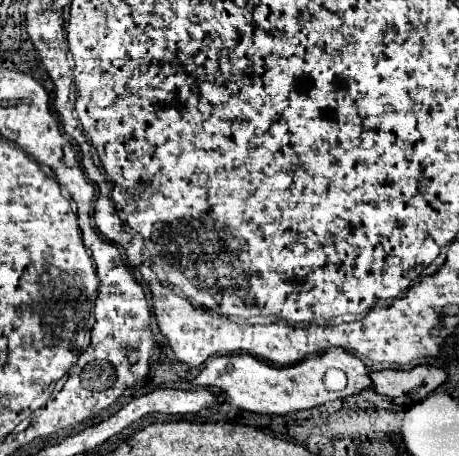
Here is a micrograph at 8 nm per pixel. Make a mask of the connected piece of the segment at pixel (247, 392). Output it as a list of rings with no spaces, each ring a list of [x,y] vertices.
[[[331,348],[329,352],[323,352],[323,354],[311,354],[305,360],[301,360],[301,364],[293,364],[289,368],[269,366],[267,362],[263,362],[255,356],[249,356],[249,354],[211,356],[211,358],[215,358],[215,360],[207,360],[205,368],[199,372],[199,376],[193,380],[193,384],[203,386],[203,388],[213,386],[213,388],[221,390],[233,406],[247,410],[247,412],[257,412],[257,414],[289,414],[289,412],[297,412],[297,410],[305,410],[305,408],[315,408],[329,400],[359,394],[361,390],[371,386],[369,370],[365,368],[365,364],[357,356],[353,356],[341,348]]]

